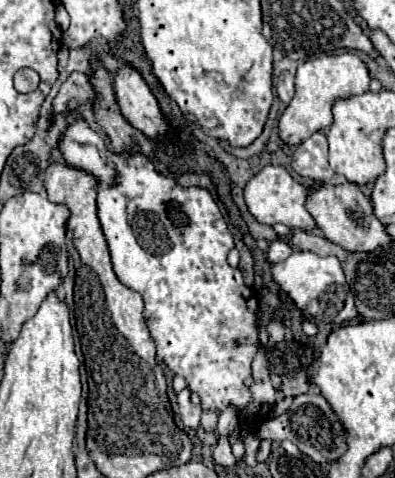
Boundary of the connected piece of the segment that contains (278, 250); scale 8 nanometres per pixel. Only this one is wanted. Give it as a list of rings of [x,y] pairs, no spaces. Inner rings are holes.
[[[274,240],[270,244],[270,250],[268,250],[268,260],[274,262],[274,256],[290,256],[292,254],[292,248],[288,242],[284,240]]]

